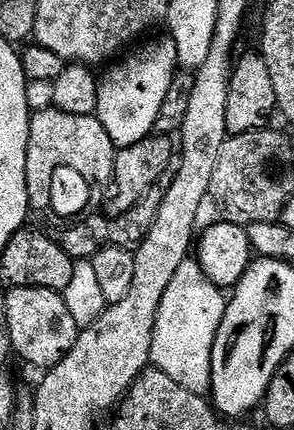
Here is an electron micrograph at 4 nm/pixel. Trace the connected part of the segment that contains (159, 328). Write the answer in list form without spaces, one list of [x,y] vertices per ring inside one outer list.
[[[189,259],[178,267],[178,272],[162,295],[162,307],[154,323],[151,364],[160,369],[174,383],[201,395],[212,392],[212,352],[218,327],[224,318],[225,294],[202,271],[199,260]]]

